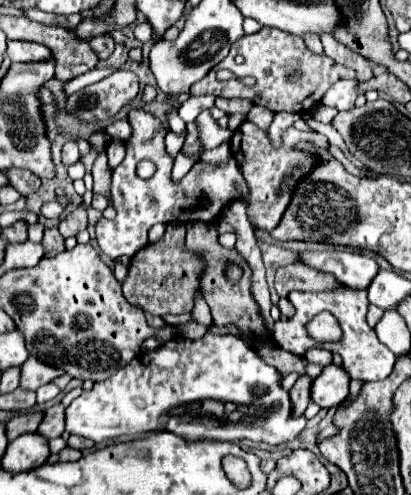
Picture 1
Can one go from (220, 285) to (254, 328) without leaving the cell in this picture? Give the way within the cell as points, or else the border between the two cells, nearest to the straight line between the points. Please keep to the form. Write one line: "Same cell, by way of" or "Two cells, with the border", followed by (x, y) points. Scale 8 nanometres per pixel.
Same cell, by way of (255, 318)

